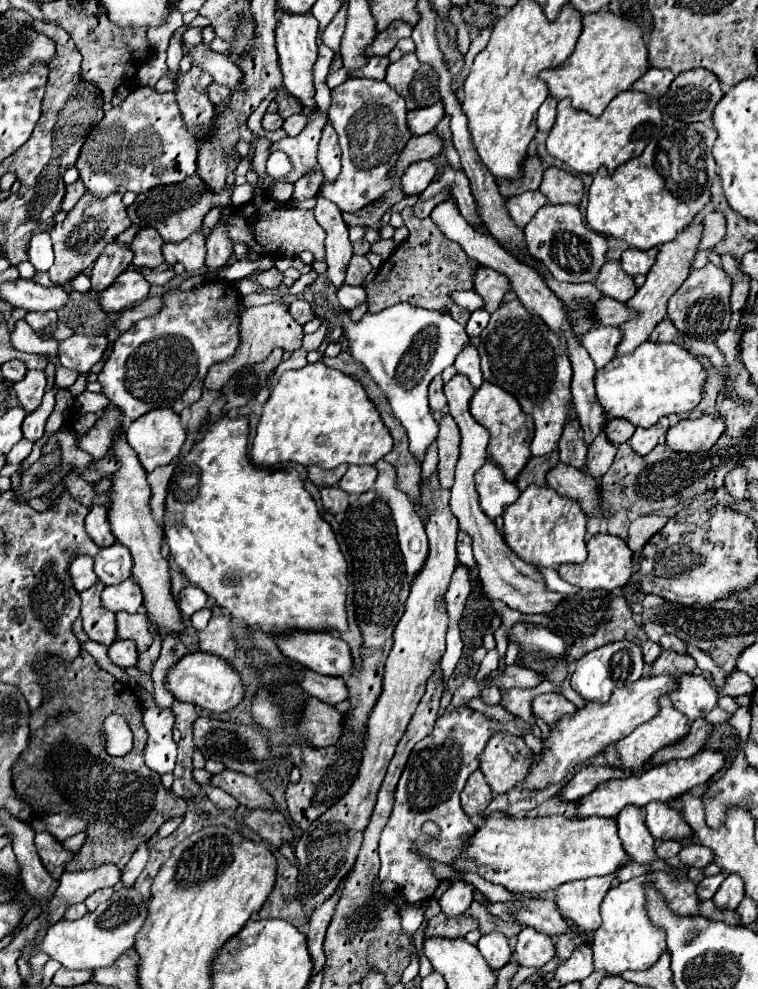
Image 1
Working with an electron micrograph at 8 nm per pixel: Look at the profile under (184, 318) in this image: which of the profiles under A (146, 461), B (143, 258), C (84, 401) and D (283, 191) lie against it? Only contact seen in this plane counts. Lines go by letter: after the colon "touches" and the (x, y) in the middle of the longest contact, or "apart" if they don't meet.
A: touches (155, 409)
B: apart
C: touches (106, 397)
D: apart

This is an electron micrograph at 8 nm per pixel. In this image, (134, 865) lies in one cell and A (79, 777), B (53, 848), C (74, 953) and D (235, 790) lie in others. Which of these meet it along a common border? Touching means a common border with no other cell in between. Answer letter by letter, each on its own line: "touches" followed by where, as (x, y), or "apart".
A: touches (132, 854)
B: apart
C: touches (125, 887)
D: apart

